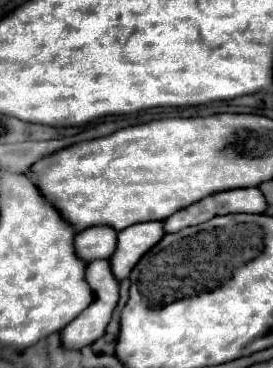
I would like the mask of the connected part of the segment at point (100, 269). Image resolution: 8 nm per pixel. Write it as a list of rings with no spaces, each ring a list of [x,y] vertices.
[[[107,259],[91,261],[85,271],[85,281],[93,291],[93,301],[61,331],[61,343],[65,343],[65,347],[87,347],[95,343],[105,333],[119,301],[119,285],[109,271]]]

